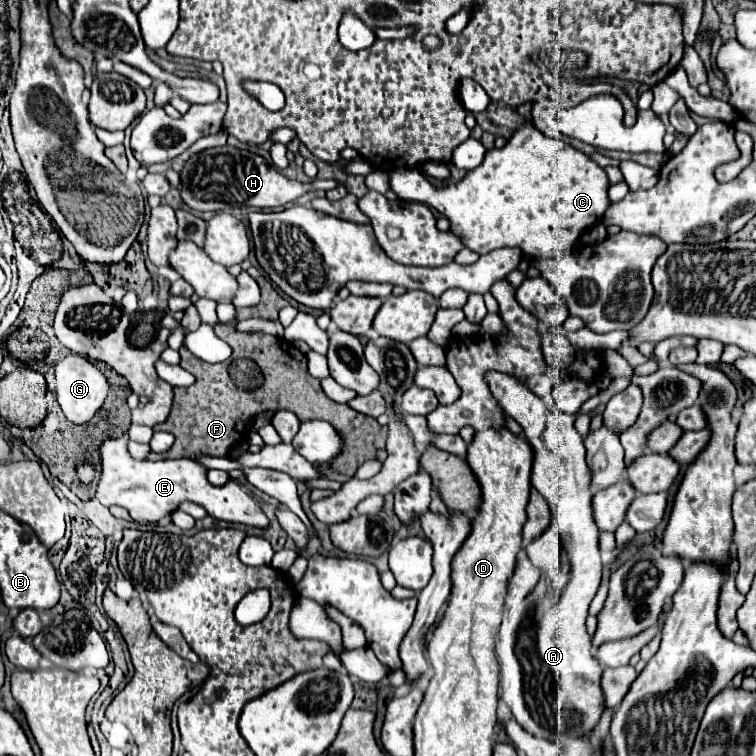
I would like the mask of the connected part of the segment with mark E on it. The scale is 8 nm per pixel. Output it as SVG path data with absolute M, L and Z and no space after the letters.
M126 434L118 438L106 438L100 444L98 452L102 456L102 478L96 488L98 502L104 506L124 506L136 522L156 522L162 516L178 510L182 502L194 502L216 520L244 524L260 530L266 530L270 526L260 504L236 480L230 478L224 486L212 486L206 480L206 472L198 470L202 464L194 460L134 460L126 448Z

